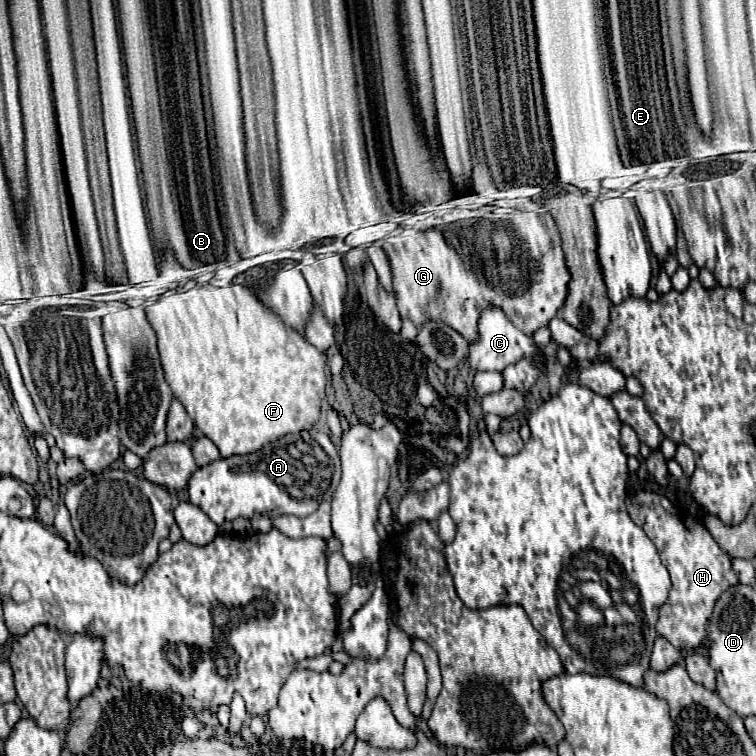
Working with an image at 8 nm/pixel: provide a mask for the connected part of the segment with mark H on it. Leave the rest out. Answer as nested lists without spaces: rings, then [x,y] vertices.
[[[637,492],[627,496],[625,506],[631,520],[651,538],[661,562],[671,574],[671,590],[667,602],[659,610],[657,634],[667,638],[675,648],[683,650],[683,654],[695,652],[701,646],[709,648],[709,636],[705,636],[709,612],[713,612],[713,604],[717,602],[717,596],[725,592],[725,588],[739,584],[739,578],[733,570],[733,558],[719,548],[705,526],[693,524],[693,528],[689,528],[680,513],[681,509],[675,512],[673,504],[661,494]]]

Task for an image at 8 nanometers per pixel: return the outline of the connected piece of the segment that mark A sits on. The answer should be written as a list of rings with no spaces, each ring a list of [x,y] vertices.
[[[287,434],[273,442],[273,446],[265,446],[253,454],[247,456],[231,456],[217,460],[205,468],[199,468],[191,480],[189,480],[189,500],[191,504],[199,506],[215,524],[223,524],[225,520],[235,518],[253,518],[255,512],[273,512],[273,516],[279,514],[293,514],[293,516],[309,516],[313,514],[319,504],[333,496],[335,484],[341,480],[341,462],[337,456],[337,446],[331,442],[331,438],[321,436],[319,446],[323,448],[325,456],[317,456],[313,442],[307,442],[301,434]]]

